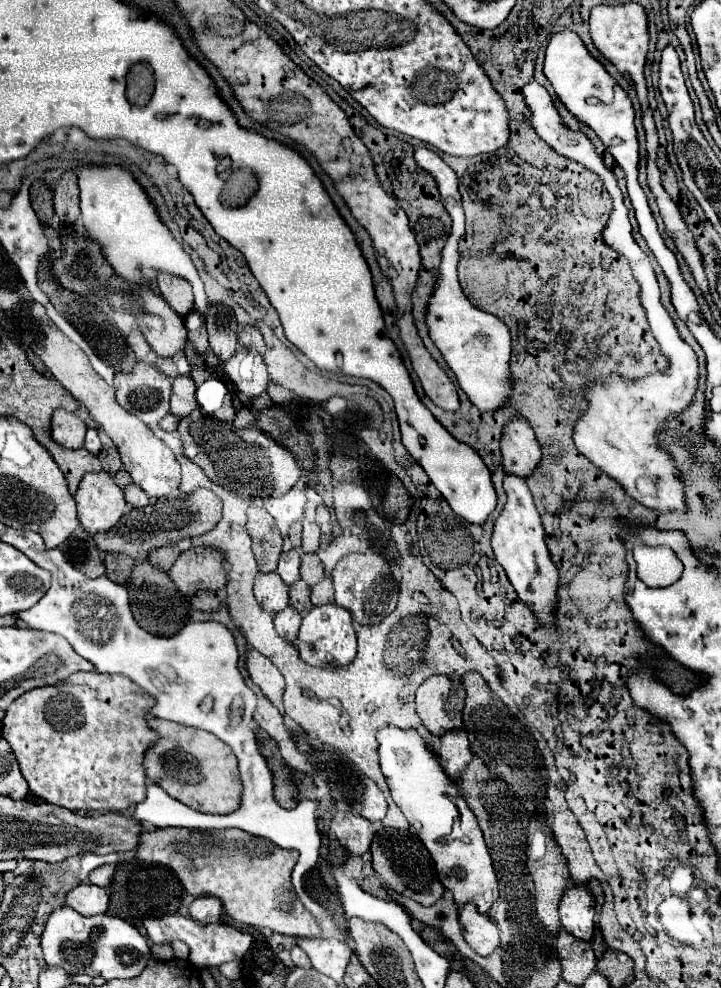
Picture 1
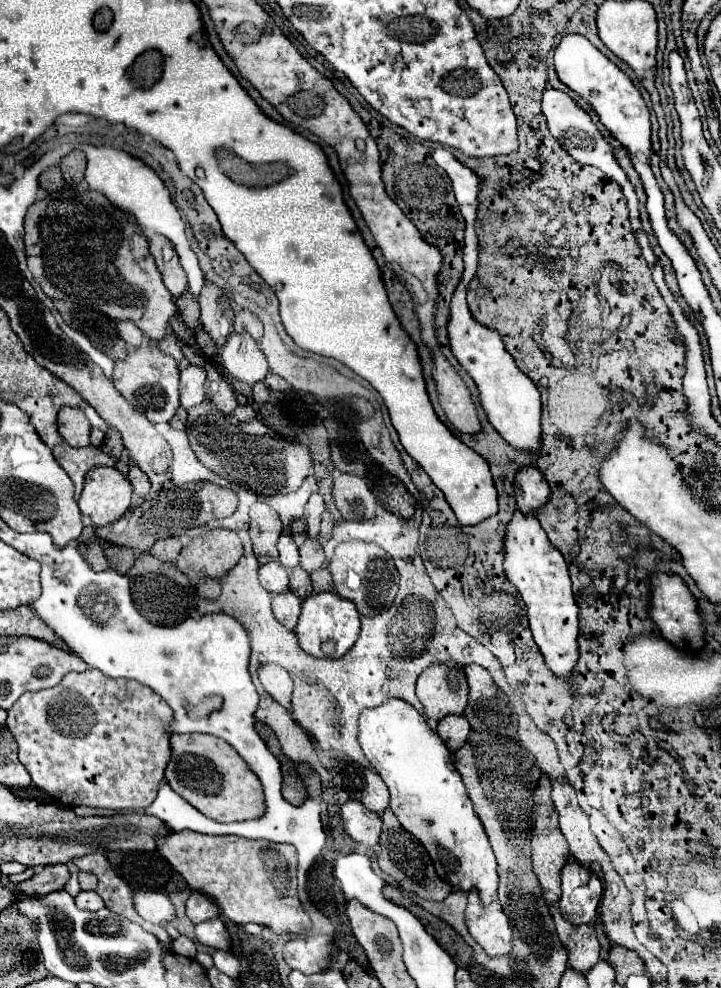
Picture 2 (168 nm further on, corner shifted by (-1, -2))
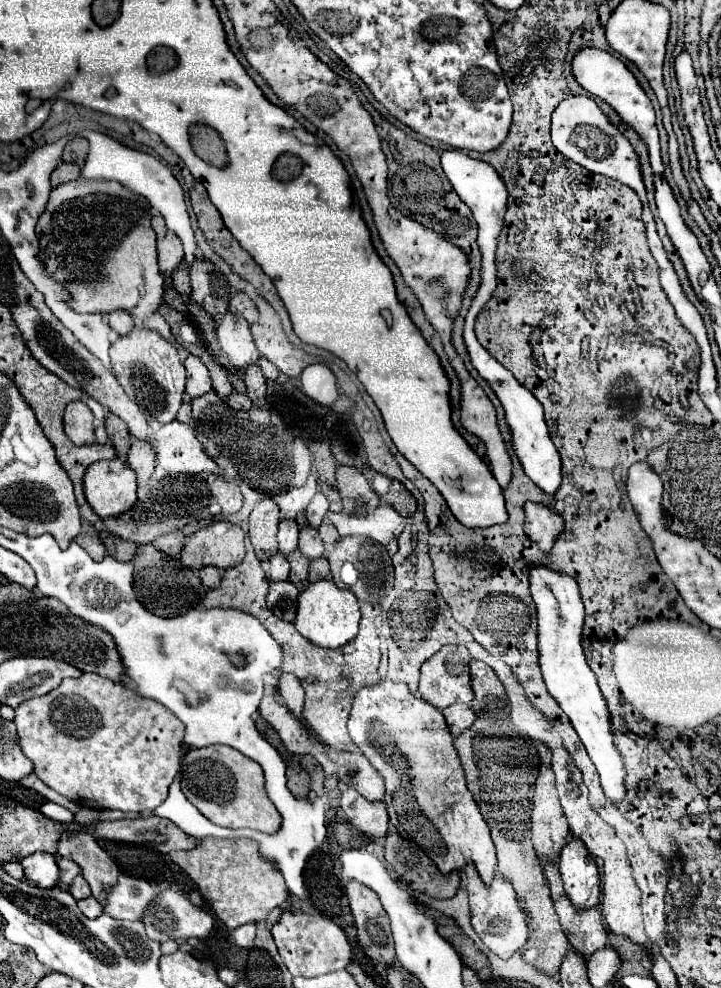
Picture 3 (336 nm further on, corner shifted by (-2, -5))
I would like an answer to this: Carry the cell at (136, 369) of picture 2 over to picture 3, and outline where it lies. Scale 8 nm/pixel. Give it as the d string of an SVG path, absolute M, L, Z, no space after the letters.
M135 327L127 337L119 337L111 345L111 365L119 385L139 405L147 419L171 423L181 407L185 391L185 367L179 361L175 345L165 341L159 333Z

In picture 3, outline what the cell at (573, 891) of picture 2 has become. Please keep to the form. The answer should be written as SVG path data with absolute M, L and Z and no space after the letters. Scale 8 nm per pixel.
M571 839L559 857L559 871L565 893L575 909L593 909L599 903L601 883L593 857L587 853L581 841Z

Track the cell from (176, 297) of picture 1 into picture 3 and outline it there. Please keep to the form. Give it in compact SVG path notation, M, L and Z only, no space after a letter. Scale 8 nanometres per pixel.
M155 215L151 219L151 227L157 235L157 255L159 255L159 269L163 275L171 277L179 265L183 263L183 247L179 237L175 237L165 225L163 225L163 217Z

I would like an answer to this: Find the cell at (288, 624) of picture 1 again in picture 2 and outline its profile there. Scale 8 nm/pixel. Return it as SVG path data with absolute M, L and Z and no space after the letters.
M290 590L276 594L272 598L272 610L274 610L274 616L280 624L284 624L290 630L296 628L296 622L300 616L300 600Z

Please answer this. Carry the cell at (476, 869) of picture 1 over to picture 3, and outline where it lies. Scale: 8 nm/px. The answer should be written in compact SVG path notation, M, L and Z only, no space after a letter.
M383 681L373 687L363 687L355 695L351 717L349 717L349 735L353 743L361 749L361 753L369 759L369 763L385 779L385 789L387 789L385 805L387 805L389 819L397 827L397 831L403 837L415 841L437 863L443 875L449 875L451 871L461 871L465 865L473 863L483 883L491 885L497 867L495 847L489 837L489 827L473 795L467 789L465 773L441 711L435 709L433 705L427 705L427 701L417 699L407 689L407 685Z

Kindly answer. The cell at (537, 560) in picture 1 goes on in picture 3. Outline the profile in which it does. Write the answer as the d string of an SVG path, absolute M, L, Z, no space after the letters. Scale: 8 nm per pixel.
M531 565L529 567L529 591L537 605L537 633L539 633L539 667L543 671L543 681L547 683L549 693L557 699L561 709L571 719L581 743L585 745L591 761L595 763L603 791L609 799L621 799L623 789L623 761L619 751L613 745L611 721L607 703L599 691L597 679L591 667L585 661L581 647L583 625L585 625L585 607L579 595L577 581L561 571Z

